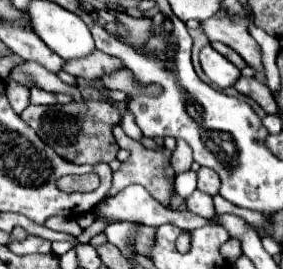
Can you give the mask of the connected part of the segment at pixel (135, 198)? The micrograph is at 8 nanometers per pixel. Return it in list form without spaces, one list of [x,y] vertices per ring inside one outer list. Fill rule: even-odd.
[[[129,185],[127,189],[119,191],[119,195],[111,197],[111,199],[103,199],[97,207],[95,207],[95,213],[101,217],[99,221],[95,221],[89,229],[85,229],[81,235],[77,237],[79,243],[87,244],[95,235],[101,233],[101,229],[113,221],[135,221],[135,223],[141,223],[141,225],[151,225],[151,227],[157,227],[157,225],[163,225],[163,223],[171,223],[171,225],[177,225],[181,229],[197,229],[197,227],[203,227],[207,223],[207,219],[199,217],[199,215],[193,215],[189,211],[169,211],[165,209],[163,205],[159,205],[141,185]]]

